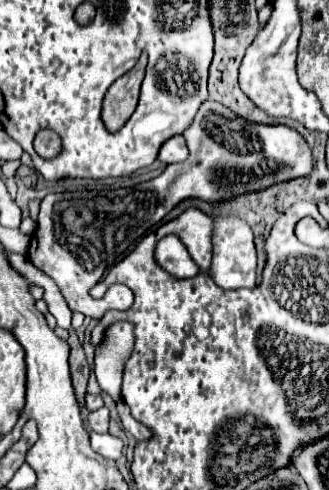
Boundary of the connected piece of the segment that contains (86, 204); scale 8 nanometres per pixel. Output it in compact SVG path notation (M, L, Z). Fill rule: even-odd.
M206 100L198 108L192 124L184 130L184 138L190 150L188 160L166 166L166 170L150 182L132 188L102 192L80 190L42 198L38 228L31 236L28 258L60 286L70 310L94 319L102 318L109 310L128 310L134 295L126 285L115 284L103 298L95 300L88 290L102 278L112 262L124 256L180 200L194 196L216 202L228 196L262 190L270 184L304 176L306 166L312 164L312 152L296 130L246 122L212 100Z

